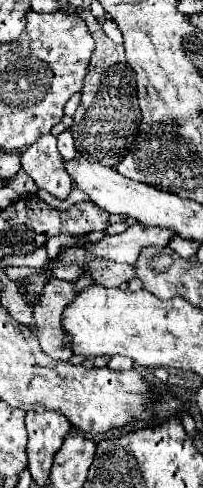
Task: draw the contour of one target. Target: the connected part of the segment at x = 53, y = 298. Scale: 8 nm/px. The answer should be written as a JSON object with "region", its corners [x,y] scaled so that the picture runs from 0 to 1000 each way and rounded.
{"region":[[[246,572],[246,588],[227,588],[227,605],[207,605],[207,621],[167,629],[167,686],[187,691],[207,719],[256,736],[345,740],[355,732],[355,715],[315,707],[345,703],[345,686],[325,686],[305,670],[305,641],[384,600],[394,592],[374,592],[355,576]]]}

